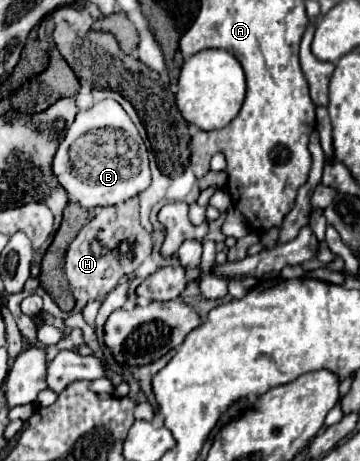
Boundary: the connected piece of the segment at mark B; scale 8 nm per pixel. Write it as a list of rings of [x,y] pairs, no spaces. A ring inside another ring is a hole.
[[[116,100],[96,102],[90,110],[80,110],[74,124],[68,128],[64,142],[60,144],[54,156],[54,174],[58,182],[66,188],[72,200],[80,202],[84,208],[98,206],[114,206],[116,202],[138,196],[150,186],[150,166],[148,166],[148,150],[144,140],[138,134],[138,128],[124,112],[124,108]]]

